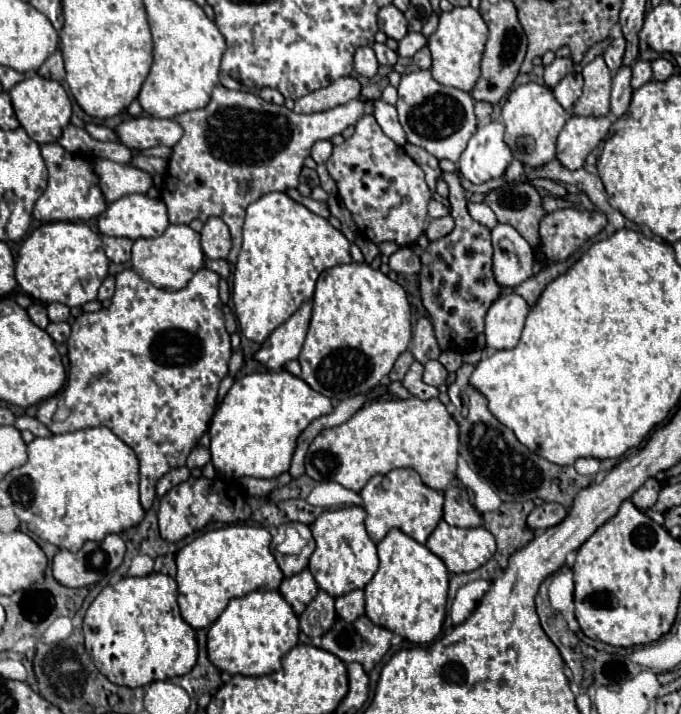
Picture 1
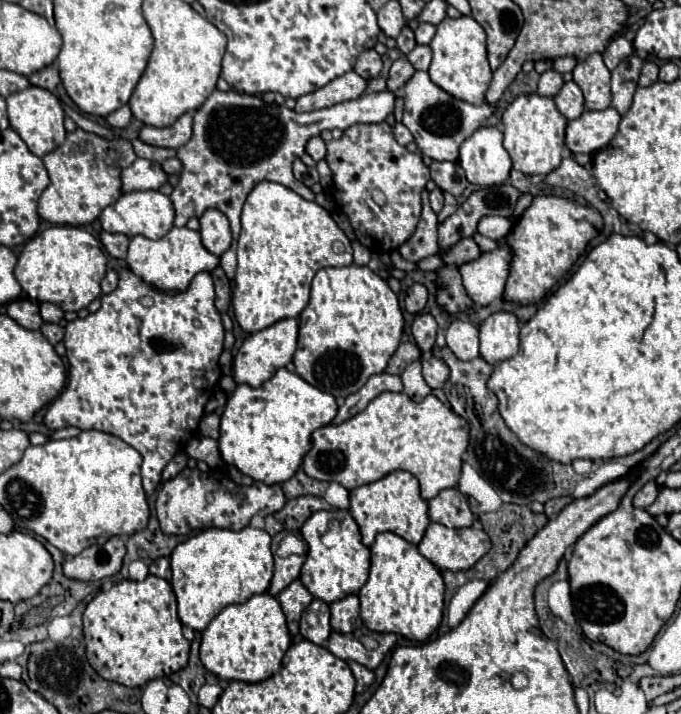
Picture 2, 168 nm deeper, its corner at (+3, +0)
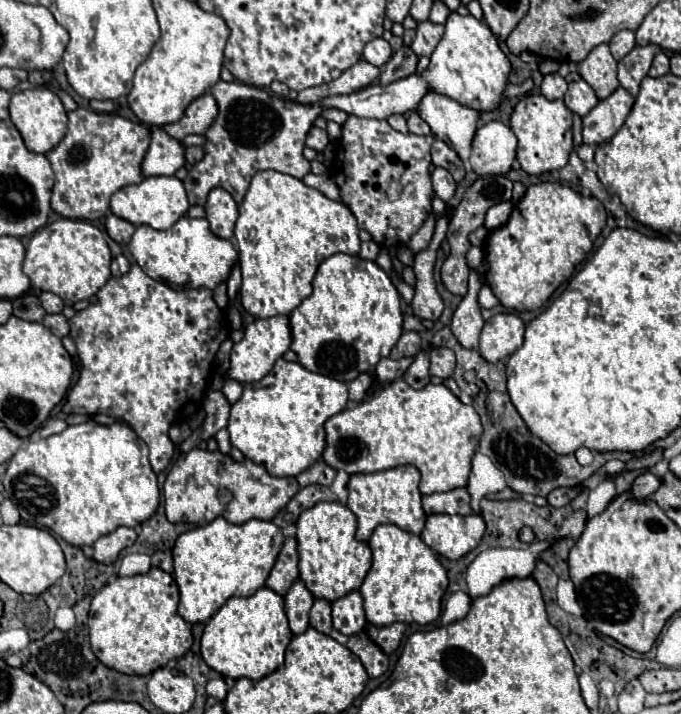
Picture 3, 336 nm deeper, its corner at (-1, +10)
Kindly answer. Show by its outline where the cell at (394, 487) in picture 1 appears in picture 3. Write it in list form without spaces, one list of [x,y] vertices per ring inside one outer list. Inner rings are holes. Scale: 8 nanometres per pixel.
[[[413,465],[393,467],[377,473],[357,473],[351,475],[347,483],[347,507],[357,517],[357,539],[367,541],[377,525],[393,523],[403,531],[419,535],[425,527],[425,511],[421,507],[419,491],[419,469]]]

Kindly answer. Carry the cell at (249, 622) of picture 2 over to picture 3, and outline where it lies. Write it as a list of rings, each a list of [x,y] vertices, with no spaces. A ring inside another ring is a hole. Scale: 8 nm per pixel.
[[[261,587],[251,597],[231,597],[205,625],[201,637],[203,661],[223,677],[263,679],[284,663],[285,649],[293,633],[287,625],[283,597]]]

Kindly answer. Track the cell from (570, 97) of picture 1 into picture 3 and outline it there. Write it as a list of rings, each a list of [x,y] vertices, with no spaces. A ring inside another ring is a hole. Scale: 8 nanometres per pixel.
[[[583,79],[569,83],[569,89],[567,89],[563,101],[565,101],[565,105],[567,105],[573,113],[577,113],[577,115],[581,115],[581,117],[587,115],[587,113],[599,103],[595,91],[593,91]]]

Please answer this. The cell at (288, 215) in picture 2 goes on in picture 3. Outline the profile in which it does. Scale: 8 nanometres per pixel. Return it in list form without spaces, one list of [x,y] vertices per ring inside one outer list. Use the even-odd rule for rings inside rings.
[[[271,169],[259,171],[251,179],[247,195],[239,205],[235,241],[243,273],[241,303],[255,317],[289,315],[311,295],[311,281],[323,259],[335,253],[359,253],[357,219],[349,207],[291,175]]]

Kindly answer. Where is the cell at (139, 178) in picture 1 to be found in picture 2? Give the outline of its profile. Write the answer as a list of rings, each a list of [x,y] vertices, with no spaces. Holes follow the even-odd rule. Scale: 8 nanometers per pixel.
[[[137,159],[133,165],[121,171],[121,189],[125,193],[131,191],[149,191],[157,189],[167,181],[167,175],[163,173],[161,165],[147,159]]]

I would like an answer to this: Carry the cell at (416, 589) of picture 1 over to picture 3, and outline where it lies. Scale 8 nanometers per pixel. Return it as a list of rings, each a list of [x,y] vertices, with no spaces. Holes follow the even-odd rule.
[[[379,525],[369,547],[373,565],[359,589],[369,625],[385,627],[397,621],[427,625],[441,613],[441,599],[447,589],[447,573],[437,561],[437,555],[415,533],[403,531],[397,525]]]

